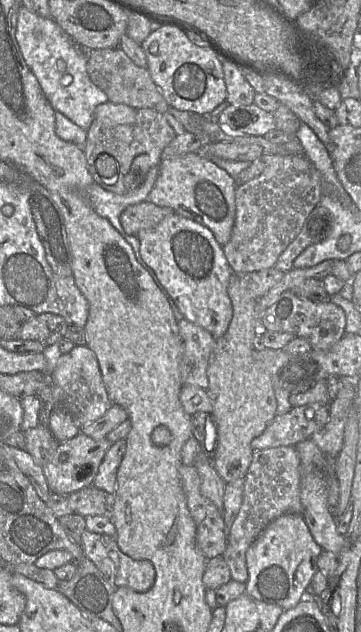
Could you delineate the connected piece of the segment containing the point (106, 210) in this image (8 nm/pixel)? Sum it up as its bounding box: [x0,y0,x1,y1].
[86,167,159,260]

